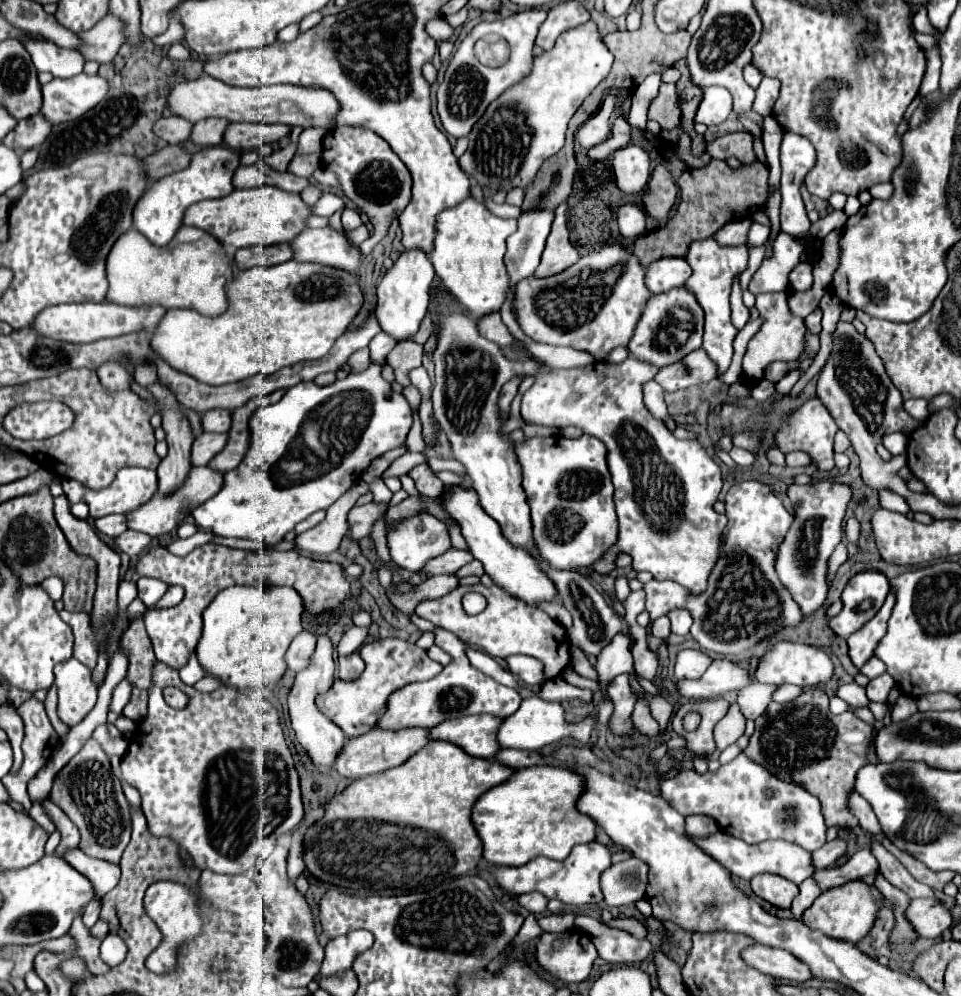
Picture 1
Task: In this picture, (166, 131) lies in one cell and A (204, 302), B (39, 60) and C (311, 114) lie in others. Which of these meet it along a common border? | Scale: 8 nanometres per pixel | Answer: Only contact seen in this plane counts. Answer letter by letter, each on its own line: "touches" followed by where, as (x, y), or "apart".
A: apart
B: apart
C: touches (182, 118)

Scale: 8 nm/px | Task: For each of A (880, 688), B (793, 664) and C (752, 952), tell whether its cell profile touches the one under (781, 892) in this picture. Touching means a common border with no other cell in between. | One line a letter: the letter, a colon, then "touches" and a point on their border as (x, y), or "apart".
A: apart
B: apart
C: apart

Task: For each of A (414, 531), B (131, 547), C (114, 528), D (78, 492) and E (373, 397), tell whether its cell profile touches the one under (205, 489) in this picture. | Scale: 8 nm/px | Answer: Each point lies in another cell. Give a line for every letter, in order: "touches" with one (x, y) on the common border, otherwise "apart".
A: apart
B: touches (140, 532)
C: touches (125, 521)
D: touches (142, 504)
E: touches (210, 496)

